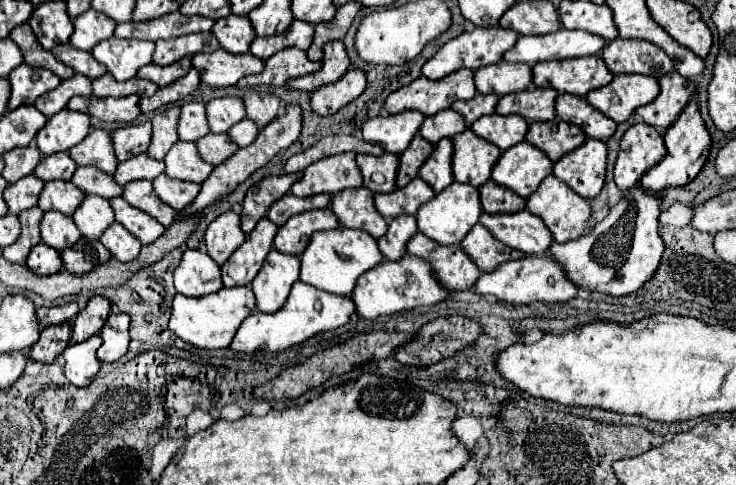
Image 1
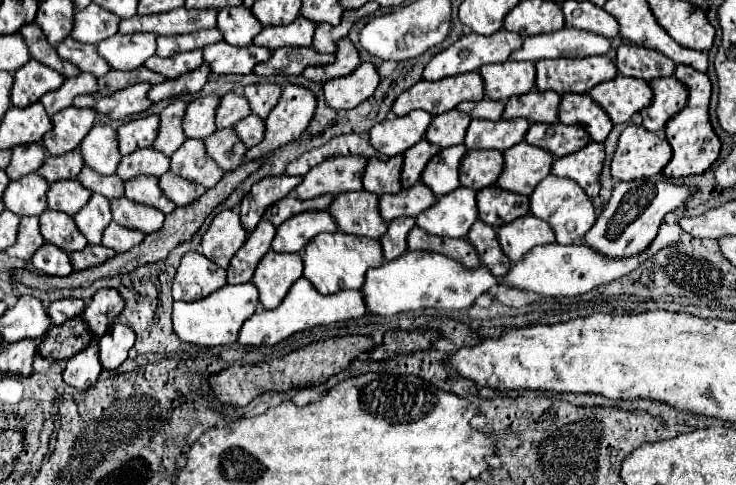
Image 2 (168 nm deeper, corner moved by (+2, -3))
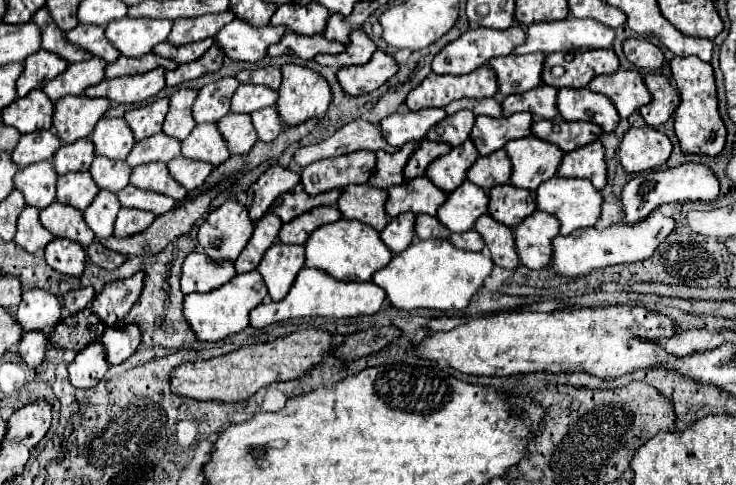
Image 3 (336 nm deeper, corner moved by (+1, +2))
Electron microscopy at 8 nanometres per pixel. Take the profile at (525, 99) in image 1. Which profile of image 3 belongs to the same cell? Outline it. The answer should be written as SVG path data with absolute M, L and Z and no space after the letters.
M540 84L540 86L528 90L524 94L506 96L502 102L504 116L512 116L516 112L530 112L534 116L552 120L558 114L556 94L558 94L556 88L552 88L548 84Z

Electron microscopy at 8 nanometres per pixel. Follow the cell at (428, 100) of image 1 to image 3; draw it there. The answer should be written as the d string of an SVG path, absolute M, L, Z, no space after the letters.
M480 66L464 76L428 74L426 80L410 92L406 106L410 110L444 108L458 98L490 98L498 90L496 74L490 66Z

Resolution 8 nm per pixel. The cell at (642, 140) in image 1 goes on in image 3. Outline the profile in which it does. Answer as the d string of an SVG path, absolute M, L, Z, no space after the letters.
M632 126L620 140L618 158L628 174L662 166L672 154L672 142L652 126Z

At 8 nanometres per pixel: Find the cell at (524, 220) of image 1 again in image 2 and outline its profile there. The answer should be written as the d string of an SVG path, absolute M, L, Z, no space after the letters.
M525 215L525 217L515 219L513 223L499 227L497 235L499 235L503 253L513 263L521 261L525 253L529 253L533 247L555 241L553 229L547 225L547 221L537 219L535 215Z

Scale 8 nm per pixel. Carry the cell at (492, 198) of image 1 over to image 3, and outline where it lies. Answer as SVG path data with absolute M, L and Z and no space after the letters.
M510 184L494 186L490 190L488 214L494 220L512 228L536 210L536 200L534 198L536 198L534 192L520 190L520 188L514 188Z

